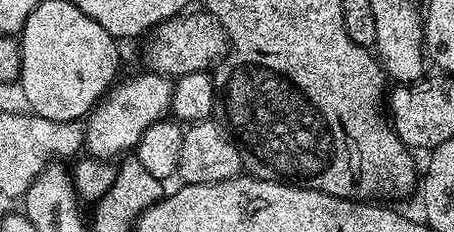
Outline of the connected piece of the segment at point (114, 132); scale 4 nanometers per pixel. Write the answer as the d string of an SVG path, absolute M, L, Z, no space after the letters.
M142 71L139 77L119 80L110 92L90 110L85 120L85 152L99 159L117 159L137 150L140 139L152 123L163 120L170 113L174 81L158 73Z

